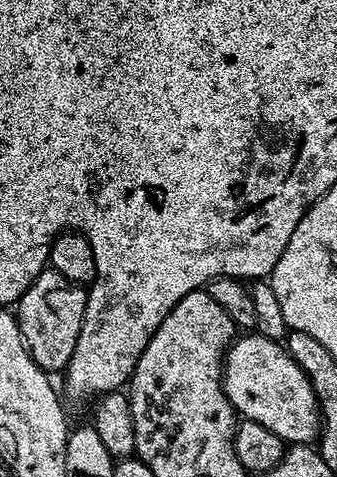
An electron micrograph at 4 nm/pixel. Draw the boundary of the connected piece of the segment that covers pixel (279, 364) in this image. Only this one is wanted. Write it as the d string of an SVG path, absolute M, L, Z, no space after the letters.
M258 333L240 334L227 348L223 391L243 419L252 419L277 433L284 444L311 445L321 434L321 412L311 378L295 363L282 342Z

